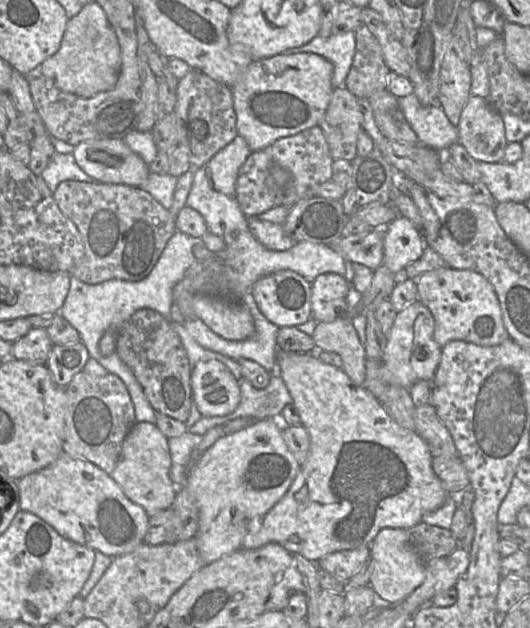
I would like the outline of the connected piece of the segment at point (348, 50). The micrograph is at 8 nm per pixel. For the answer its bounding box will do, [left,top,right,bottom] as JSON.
[284,31,356,88]

